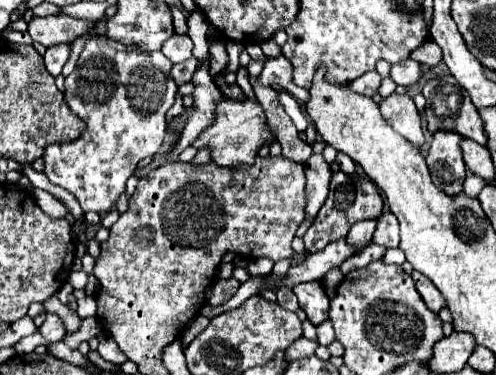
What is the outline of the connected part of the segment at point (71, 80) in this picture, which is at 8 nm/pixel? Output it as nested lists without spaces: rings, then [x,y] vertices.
[[[101,37],[87,41],[73,73],[65,77],[65,101],[75,115],[81,115],[87,129],[77,141],[49,145],[45,149],[45,175],[51,183],[71,191],[85,213],[95,211],[105,215],[111,211],[119,195],[125,193],[125,183],[133,175],[137,163],[143,157],[153,157],[161,149],[167,131],[165,115],[173,107],[177,91],[177,85],[169,73],[171,65],[173,63],[161,51],[145,53],[139,51],[139,47],[123,47],[109,37]]]

